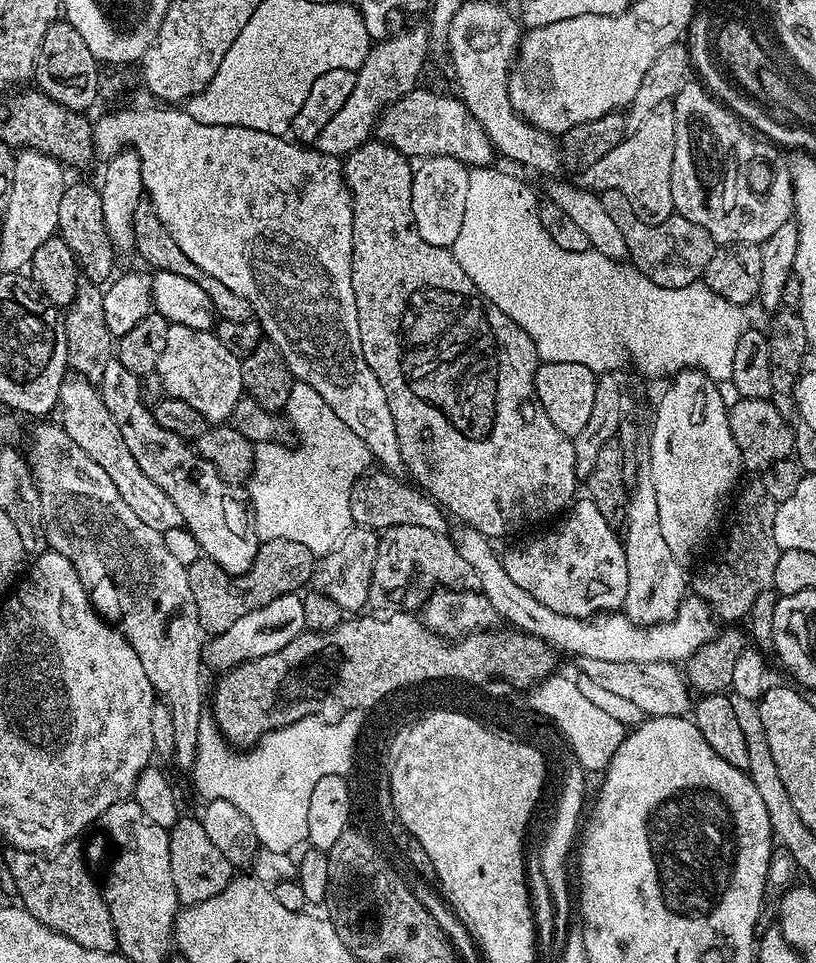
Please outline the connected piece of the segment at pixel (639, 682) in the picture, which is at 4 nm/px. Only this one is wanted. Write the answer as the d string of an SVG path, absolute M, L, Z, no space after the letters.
M590 658L584 660L582 666L584 666L583 675L598 682L598 686L603 686L605 690L611 690L622 698L630 698L630 702L634 702L634 706L638 706L644 712L645 717L689 715L688 692L690 693L690 685L685 673L675 664L667 664L666 662L602 662L598 658Z

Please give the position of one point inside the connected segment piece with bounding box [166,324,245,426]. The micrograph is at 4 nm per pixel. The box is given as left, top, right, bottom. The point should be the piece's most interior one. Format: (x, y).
(216, 374)

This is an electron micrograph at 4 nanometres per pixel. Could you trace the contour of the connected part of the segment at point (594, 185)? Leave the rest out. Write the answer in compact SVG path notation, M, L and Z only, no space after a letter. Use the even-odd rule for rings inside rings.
M671 102L657 106L642 122L639 130L627 133L610 154L594 162L582 173L582 180L591 191L622 190L634 214L642 222L657 224L674 215L674 198L670 190L670 174L674 166L674 106Z

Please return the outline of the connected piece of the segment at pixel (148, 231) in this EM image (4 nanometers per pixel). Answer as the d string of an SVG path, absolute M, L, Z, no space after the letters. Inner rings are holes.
M141 202L138 208L134 210L132 229L134 230L132 248L149 264L149 266L147 265L149 269L156 272L180 274L182 278L188 278L190 282L196 282L210 298L212 311L220 320L246 322L253 319L252 307L250 302L246 302L246 298L238 298L238 294L234 294L234 290L222 286L222 282L218 282L218 278L210 278L210 274L206 274L206 270L194 266L194 262L190 262L190 258L186 258L186 254L182 254L182 250L176 248L174 238L170 238L166 226L162 226L162 218L158 218L151 202Z

